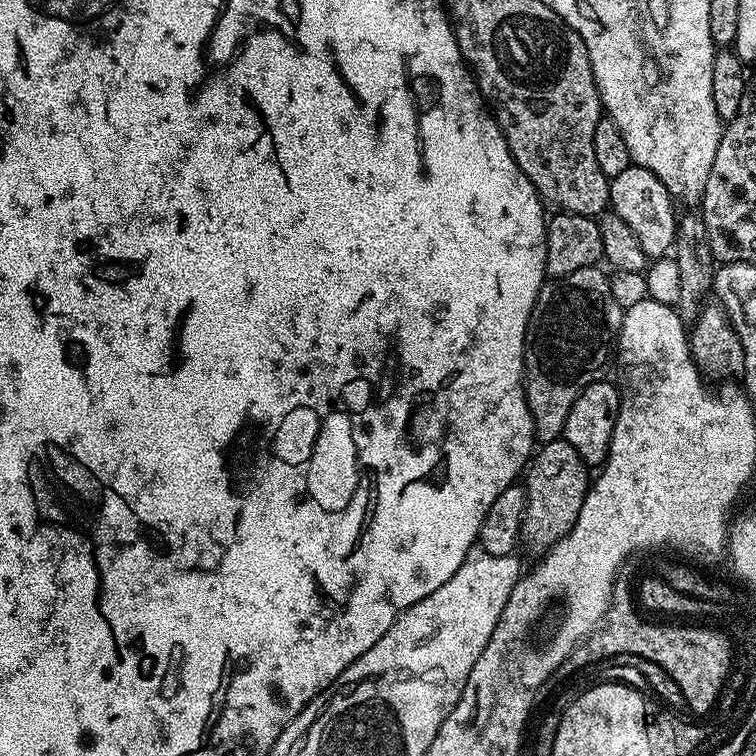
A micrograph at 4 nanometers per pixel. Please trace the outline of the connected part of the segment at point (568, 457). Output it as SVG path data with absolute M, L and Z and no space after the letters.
M563 438L540 444L527 469L528 493L527 523L540 536L559 538L572 528L582 510L582 502L588 493L588 471L578 450Z

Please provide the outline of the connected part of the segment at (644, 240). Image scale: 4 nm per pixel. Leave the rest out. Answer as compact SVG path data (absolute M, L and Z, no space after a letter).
M633 166L622 170L622 174L611 177L608 185L608 199L611 211L638 238L638 244L650 258L664 258L673 251L676 242L676 221L678 208L672 205L673 193L650 170Z

